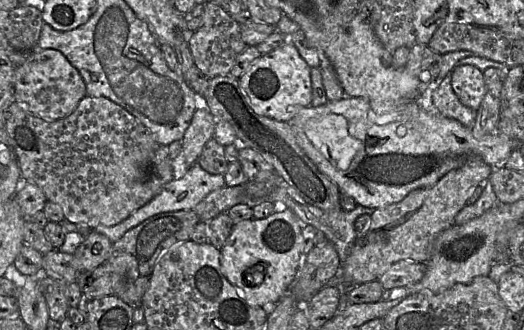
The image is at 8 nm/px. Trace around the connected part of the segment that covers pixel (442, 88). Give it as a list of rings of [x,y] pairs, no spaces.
[[[451,72],[432,91],[431,109],[465,127],[472,127],[477,114],[477,111],[463,105],[454,93],[451,85]]]

